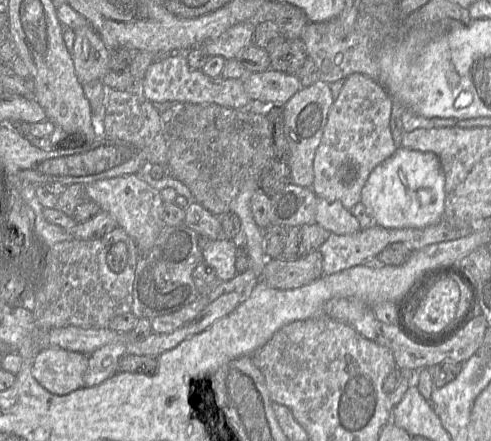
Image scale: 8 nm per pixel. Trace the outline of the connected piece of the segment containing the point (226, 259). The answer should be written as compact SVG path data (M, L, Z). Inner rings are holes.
M224 237L211 240L202 250L203 261L215 270L219 282L229 281L236 276L236 249L233 240Z

